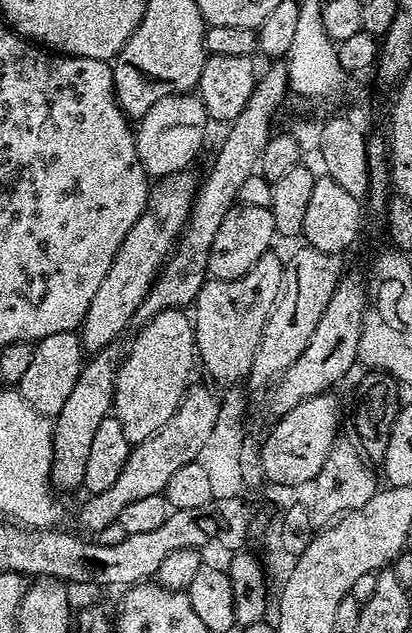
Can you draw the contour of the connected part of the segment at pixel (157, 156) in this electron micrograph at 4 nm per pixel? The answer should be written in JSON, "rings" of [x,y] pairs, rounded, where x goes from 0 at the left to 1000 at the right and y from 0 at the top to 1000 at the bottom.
{"rings":[[[476,147],[396,152],[396,158],[371,164],[340,186],[328,205],[337,253],[352,273],[364,283],[388,284],[415,275],[456,270],[498,224],[498,204],[505,199],[512,199],[507,179]]]}

